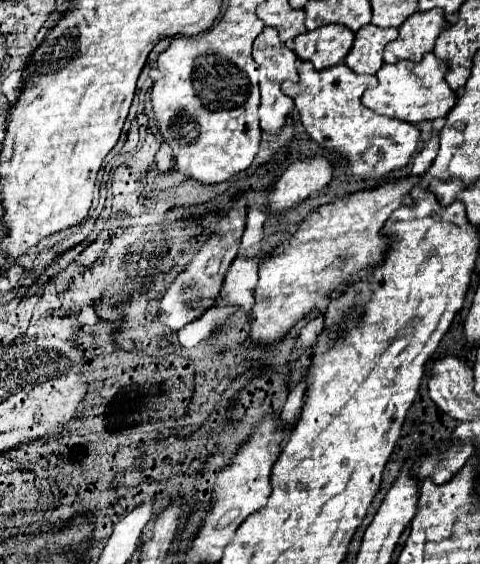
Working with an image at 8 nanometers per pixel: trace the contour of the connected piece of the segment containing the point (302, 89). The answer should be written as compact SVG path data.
M304 62L298 74L300 80L296 84L284 82L282 90L290 98L294 98L300 120L312 140L324 146L328 152L338 154L346 162L346 176L380 182L402 170L410 162L420 140L420 130L416 128L416 124L372 114L370 108L360 102L364 90L378 86L376 76L352 74L346 64L336 64L326 70L314 70L310 62Z

